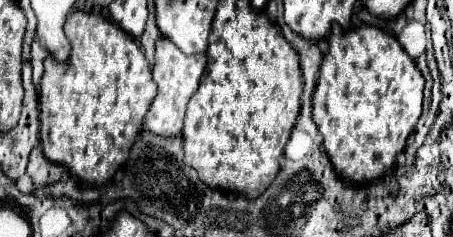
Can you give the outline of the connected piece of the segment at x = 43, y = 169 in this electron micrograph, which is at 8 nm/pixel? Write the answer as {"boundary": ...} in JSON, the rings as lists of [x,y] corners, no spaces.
{"boundary":[[[39,146],[33,148],[33,152],[29,156],[29,164],[27,164],[27,174],[33,178],[35,188],[43,188],[43,186],[51,186],[51,184],[59,182],[63,172],[65,172],[65,168],[49,162],[43,156],[43,150]]]}

